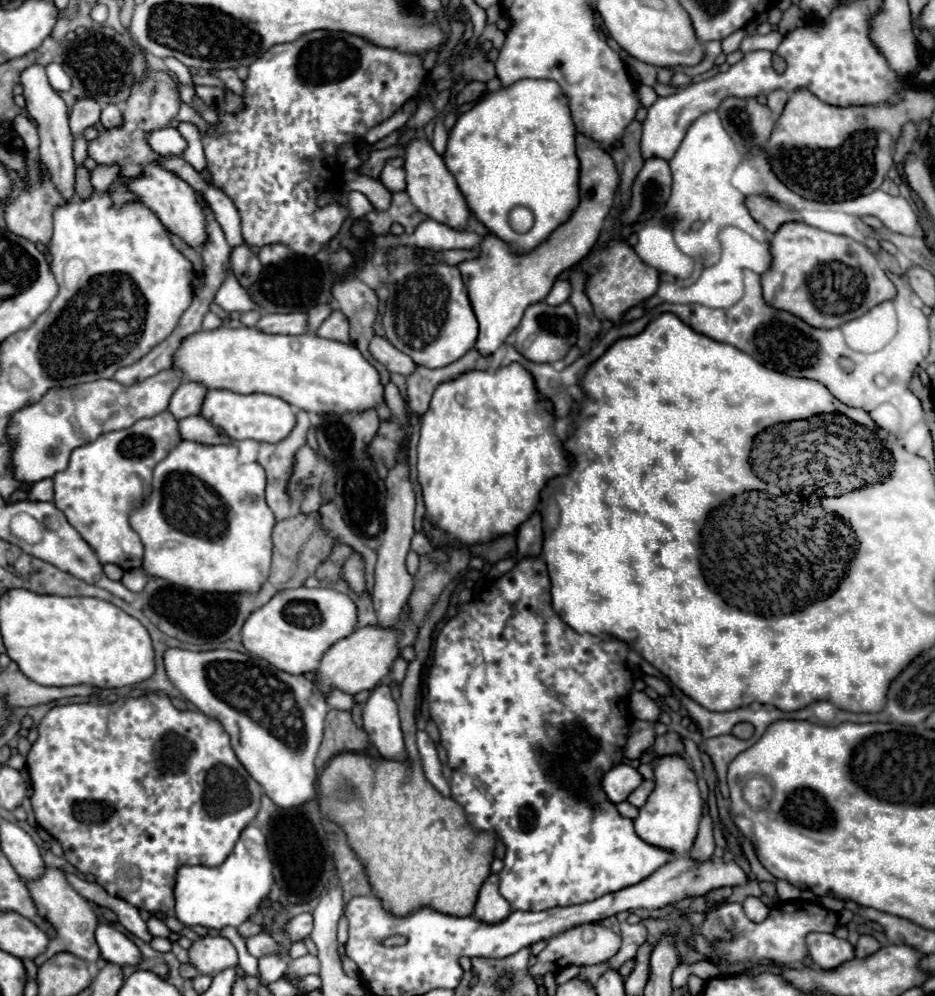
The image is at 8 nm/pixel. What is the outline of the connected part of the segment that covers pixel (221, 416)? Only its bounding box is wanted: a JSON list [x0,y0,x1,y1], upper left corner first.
[200,391,294,443]

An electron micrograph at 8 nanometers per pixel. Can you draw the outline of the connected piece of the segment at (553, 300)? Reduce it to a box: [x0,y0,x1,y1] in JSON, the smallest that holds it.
[546,281,572,305]

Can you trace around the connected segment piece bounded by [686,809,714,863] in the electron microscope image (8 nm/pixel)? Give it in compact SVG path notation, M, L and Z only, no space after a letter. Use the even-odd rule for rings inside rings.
M708 809L700 821L700 829L698 829L698 837L692 845L692 849L686 853L690 859L702 863L702 861L708 861L714 853L714 839L712 839L712 821L710 821L710 815L708 815Z

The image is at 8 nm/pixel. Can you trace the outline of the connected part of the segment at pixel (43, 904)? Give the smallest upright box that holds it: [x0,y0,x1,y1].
[26,867,100,965]

